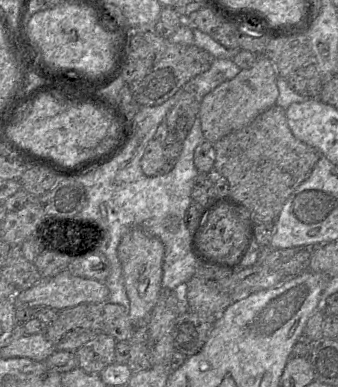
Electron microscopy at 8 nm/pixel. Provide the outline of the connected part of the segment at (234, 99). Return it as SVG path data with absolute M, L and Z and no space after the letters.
M259 56L251 67L241 69L234 78L224 81L206 94L201 99L198 113L204 138L215 143L229 133L244 128L261 113L276 105L279 94L277 78L271 60Z

